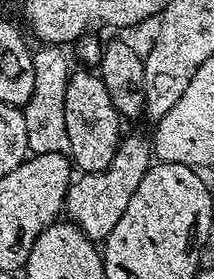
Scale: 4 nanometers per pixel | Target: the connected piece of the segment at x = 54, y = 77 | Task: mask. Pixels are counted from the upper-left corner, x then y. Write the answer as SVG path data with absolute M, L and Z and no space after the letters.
M44 45L37 49L32 53L35 78L32 97L23 107L25 128L28 129L29 152L35 155L54 152L66 155L69 154L71 146L64 120L64 96L67 92L72 64L69 63L61 46Z

